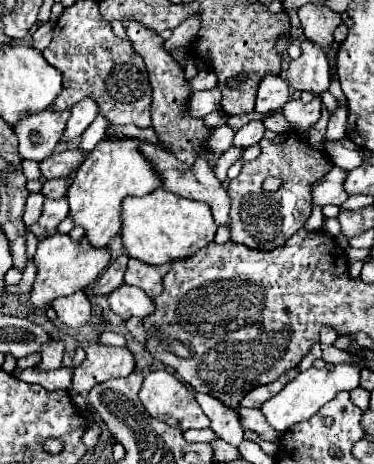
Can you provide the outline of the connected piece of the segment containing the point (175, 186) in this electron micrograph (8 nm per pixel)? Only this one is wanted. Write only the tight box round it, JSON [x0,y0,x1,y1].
[142,144,230,226]

